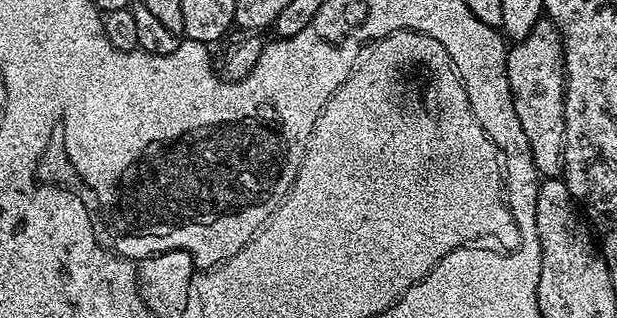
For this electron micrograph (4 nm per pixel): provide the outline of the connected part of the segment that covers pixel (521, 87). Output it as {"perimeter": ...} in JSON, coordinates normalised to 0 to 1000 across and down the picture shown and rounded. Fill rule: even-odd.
{"perimeter":[[[875,60],[851,110],[822,157],[825,286],[831,299],[831,349],[844,374],[844,403],[857,437],[864,513],[875,560],[906,557],[912,541],[912,440],[916,437],[916,336],[912,333],[912,129],[896,69]]]}

